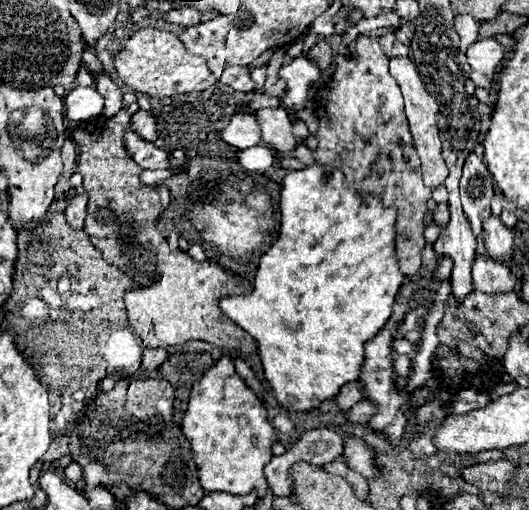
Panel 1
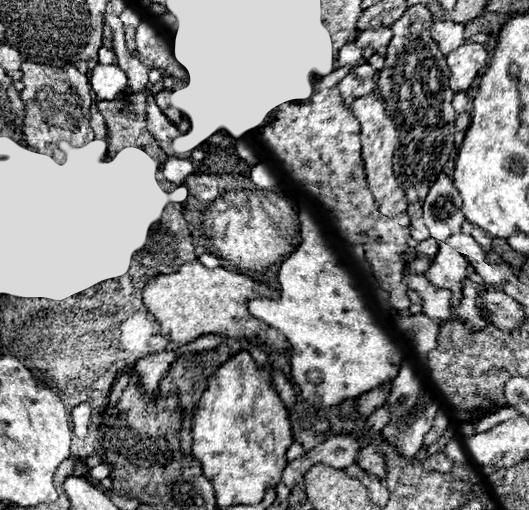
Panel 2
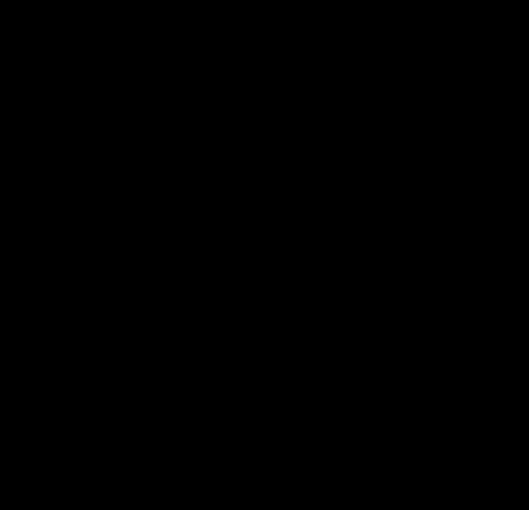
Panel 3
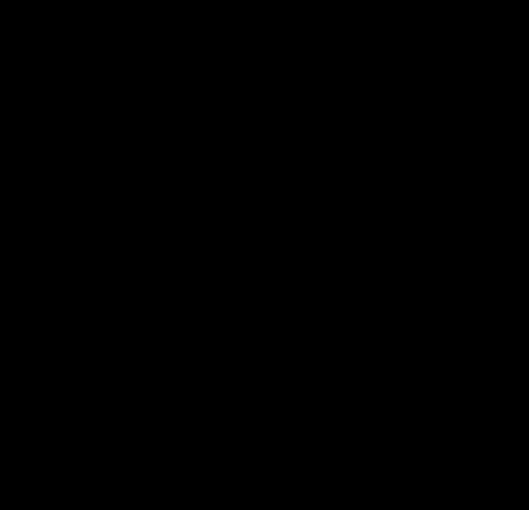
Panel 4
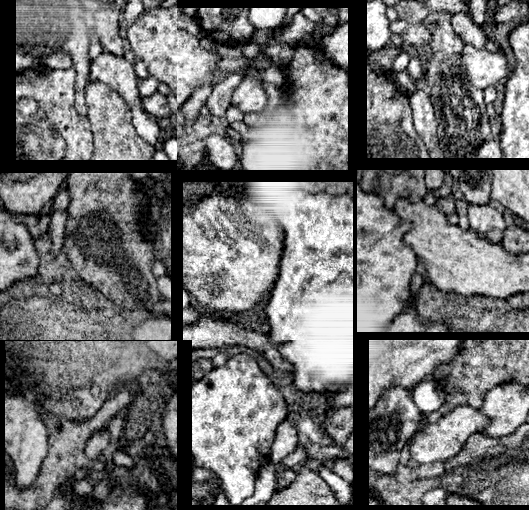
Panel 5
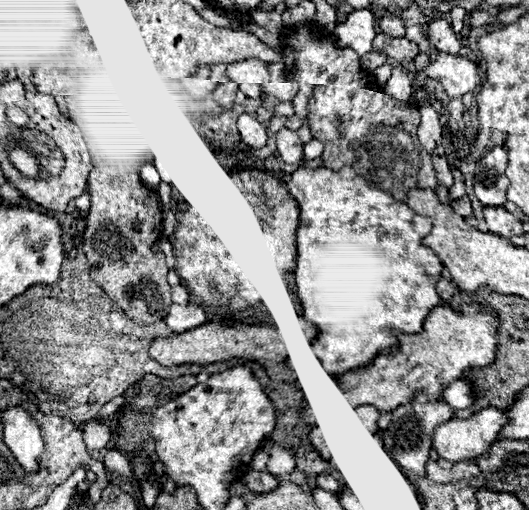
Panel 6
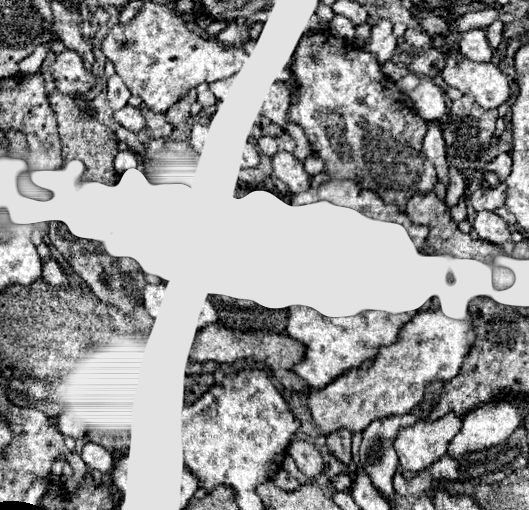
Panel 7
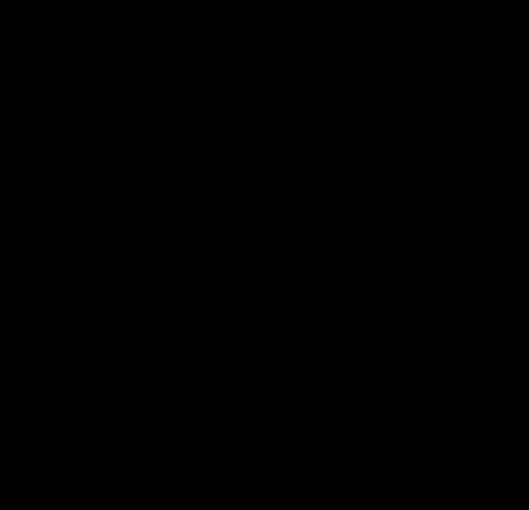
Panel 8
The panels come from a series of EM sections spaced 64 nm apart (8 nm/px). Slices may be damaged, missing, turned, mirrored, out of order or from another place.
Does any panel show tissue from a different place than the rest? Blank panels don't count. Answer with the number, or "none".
none

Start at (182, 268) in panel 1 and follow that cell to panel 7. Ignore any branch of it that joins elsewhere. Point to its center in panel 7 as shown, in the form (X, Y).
(216, 343)

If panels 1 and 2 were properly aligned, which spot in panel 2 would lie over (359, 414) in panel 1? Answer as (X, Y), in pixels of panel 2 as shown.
(388, 416)

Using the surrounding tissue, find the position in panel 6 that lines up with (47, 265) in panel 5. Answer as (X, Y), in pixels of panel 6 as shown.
(67, 266)

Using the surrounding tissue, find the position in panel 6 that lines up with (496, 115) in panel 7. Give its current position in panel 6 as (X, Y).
(462, 103)

